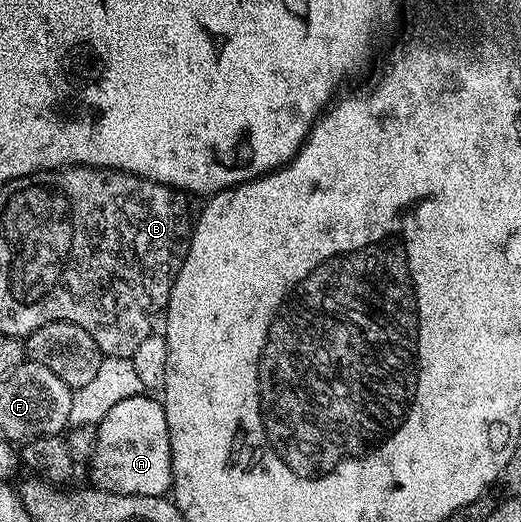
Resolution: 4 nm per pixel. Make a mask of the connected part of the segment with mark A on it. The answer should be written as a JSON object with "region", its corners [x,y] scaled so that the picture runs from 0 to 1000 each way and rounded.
{"region":[[[269,757],[236,764],[221,774],[205,795],[198,797],[186,818],[186,852],[179,858],[175,893],[179,914],[196,937],[211,937],[236,948],[298,948],[319,950],[332,933],[332,904],[328,902],[328,841],[321,818],[321,795],[315,774],[301,768],[294,757]]]}

